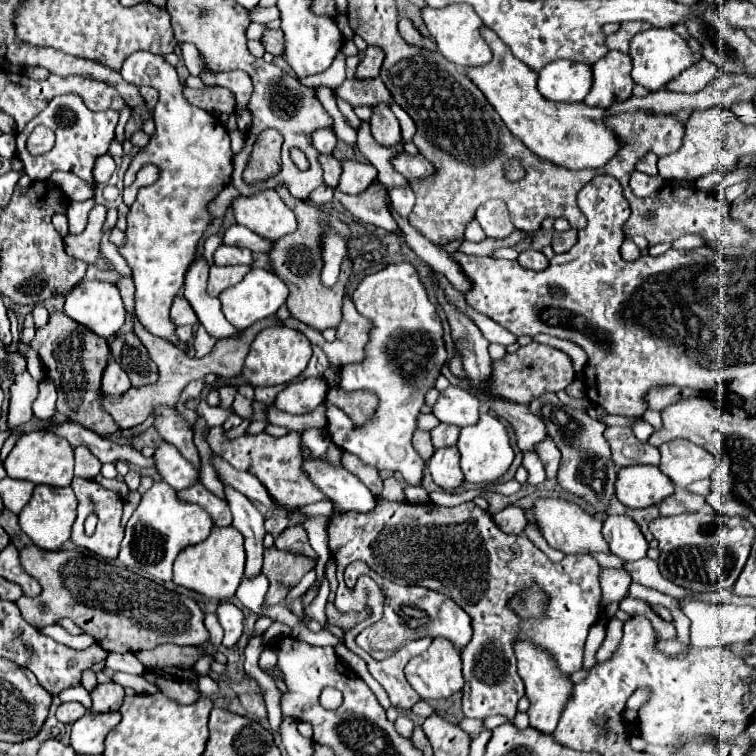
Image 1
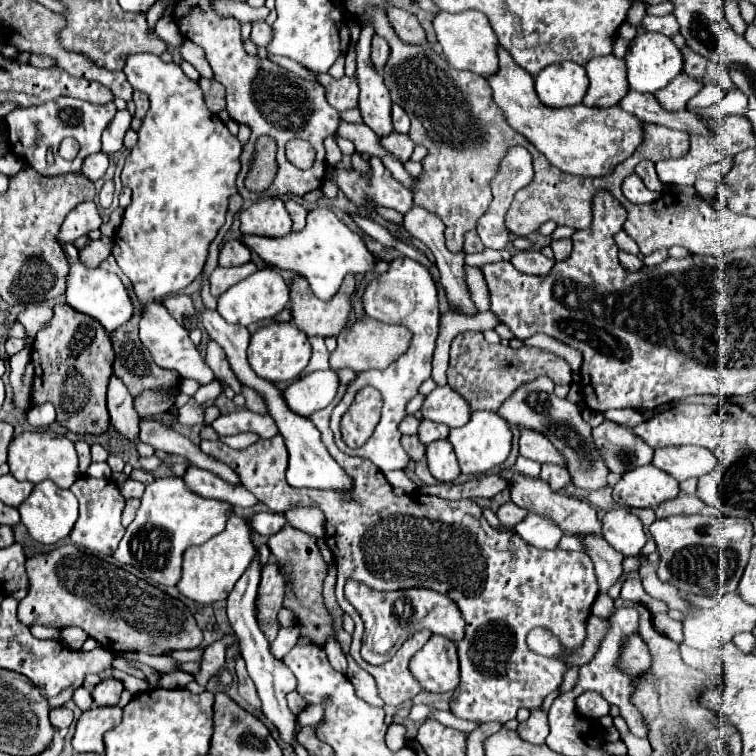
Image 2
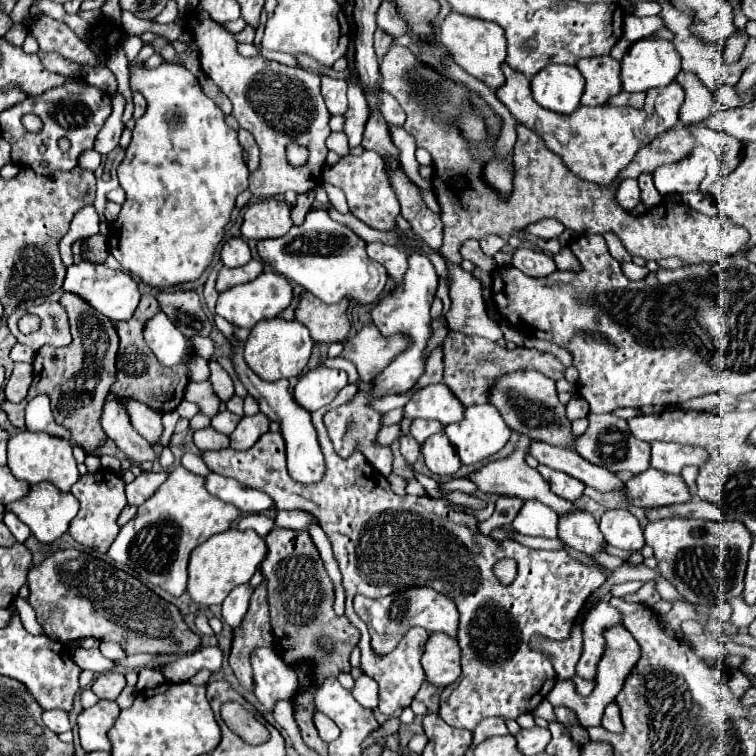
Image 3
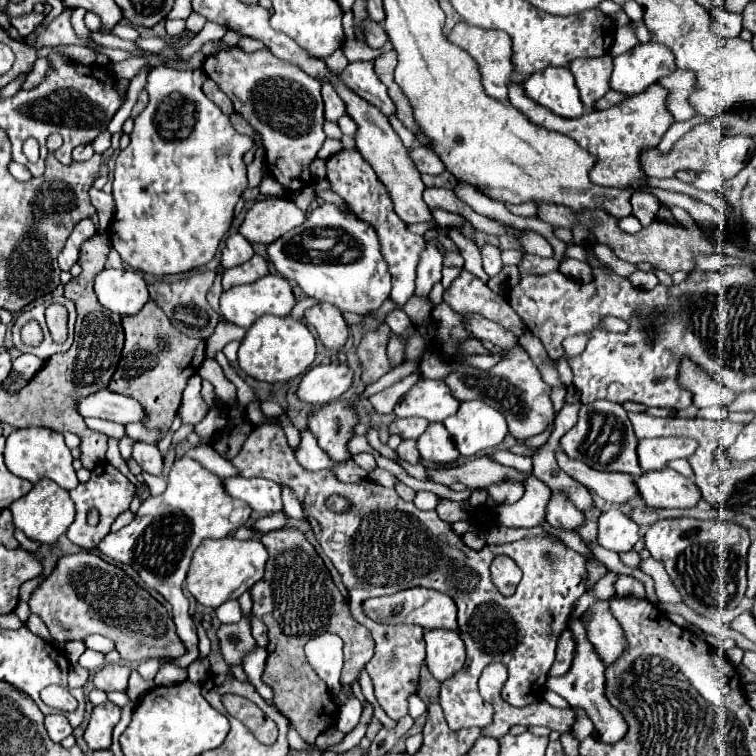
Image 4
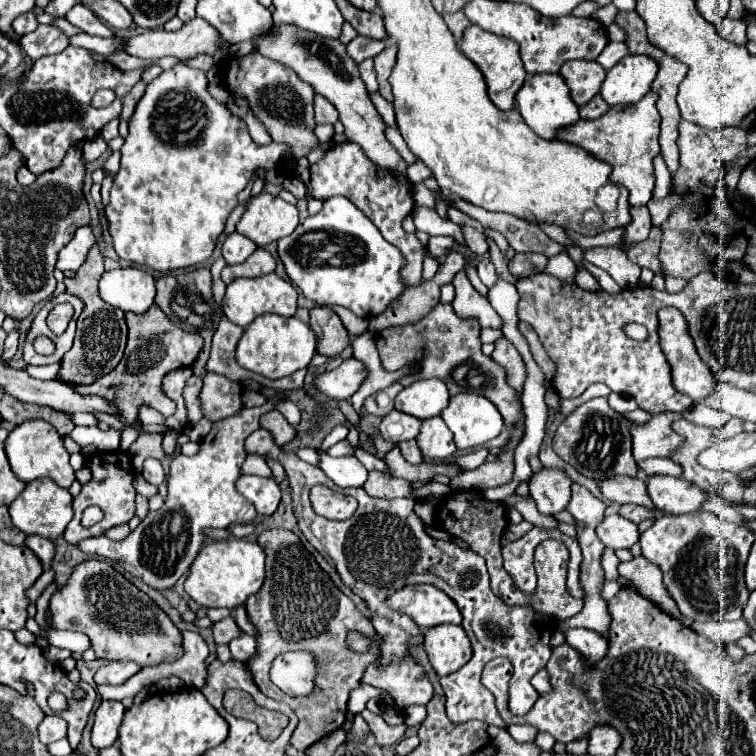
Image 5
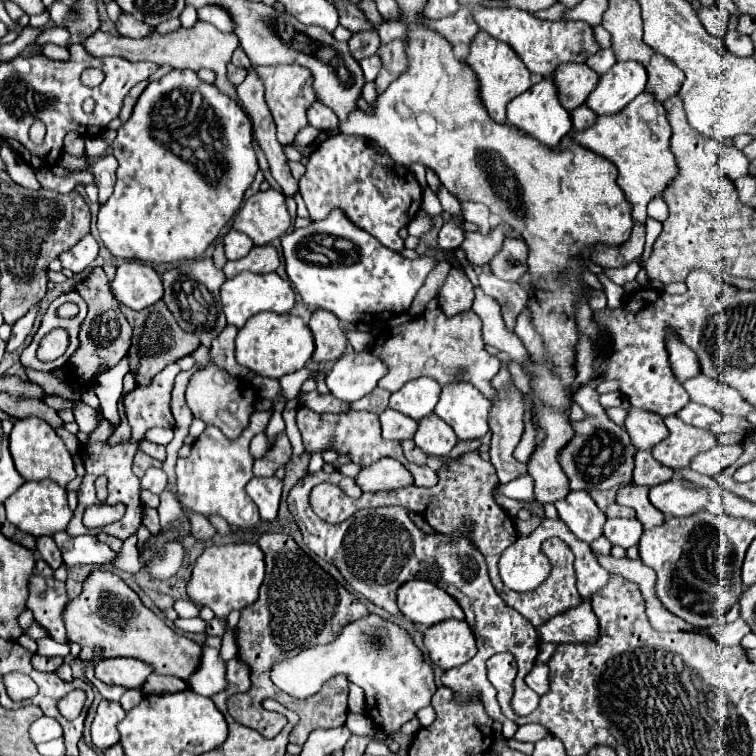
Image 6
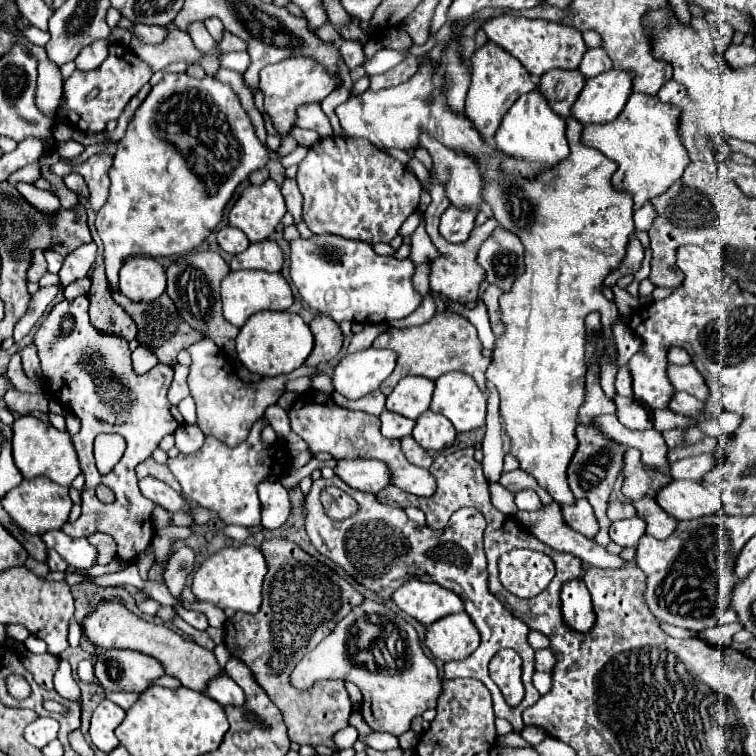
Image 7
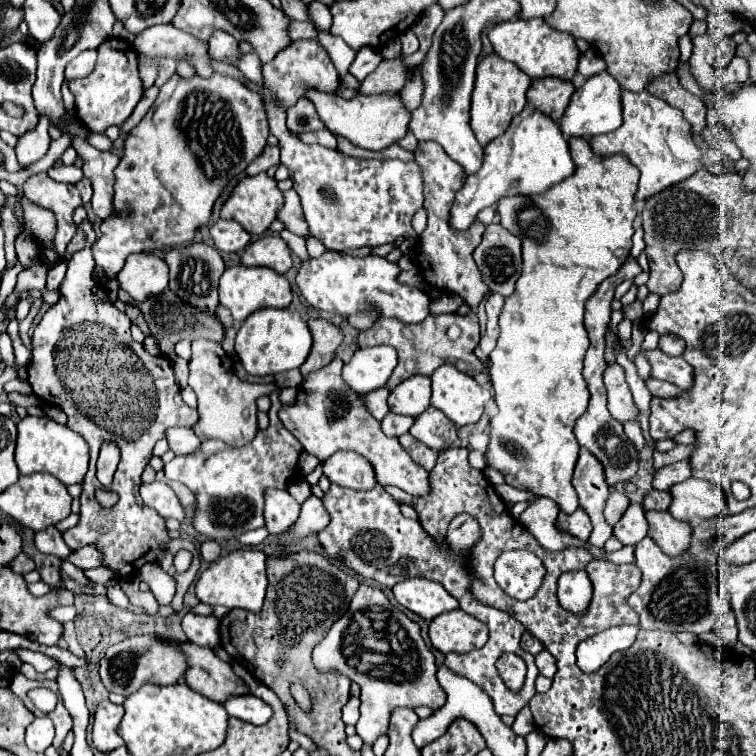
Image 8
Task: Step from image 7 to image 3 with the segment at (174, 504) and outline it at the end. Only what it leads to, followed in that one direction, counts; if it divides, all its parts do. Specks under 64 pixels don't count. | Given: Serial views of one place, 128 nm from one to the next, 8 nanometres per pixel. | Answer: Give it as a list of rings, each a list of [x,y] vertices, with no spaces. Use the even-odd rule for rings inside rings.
[[[110,396],[104,404],[102,412],[102,428],[108,438],[116,442],[116,446],[134,462],[142,464],[144,460],[154,462],[156,454],[154,448],[134,432],[134,426],[130,424],[130,416],[126,416],[126,408],[122,408],[122,400],[118,396]]]

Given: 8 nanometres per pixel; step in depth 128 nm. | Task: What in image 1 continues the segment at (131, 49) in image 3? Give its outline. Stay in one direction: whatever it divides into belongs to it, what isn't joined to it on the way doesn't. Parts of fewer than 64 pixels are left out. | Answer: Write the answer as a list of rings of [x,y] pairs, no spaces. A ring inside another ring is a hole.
[[[134,52],[124,60],[120,72],[126,82],[134,86],[152,86],[160,92],[154,108],[156,136],[134,156],[126,170],[124,184],[132,184],[136,170],[144,164],[156,164],[160,168],[160,178],[152,186],[138,190],[138,198],[128,212],[126,244],[120,252],[132,266],[138,322],[154,336],[170,340],[178,348],[186,348],[186,342],[180,342],[174,336],[176,326],[170,322],[168,312],[174,296],[184,284],[184,272],[196,256],[196,244],[212,220],[206,212],[206,204],[214,200],[226,184],[230,184],[230,136],[214,116],[184,100],[178,74],[162,56]]]

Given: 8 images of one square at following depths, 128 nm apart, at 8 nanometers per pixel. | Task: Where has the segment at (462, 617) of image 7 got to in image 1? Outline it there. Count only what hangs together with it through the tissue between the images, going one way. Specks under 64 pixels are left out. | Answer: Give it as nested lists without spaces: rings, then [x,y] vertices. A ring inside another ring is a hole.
[[[434,638],[424,654],[406,664],[404,672],[422,700],[450,698],[464,686],[460,652],[444,638]]]

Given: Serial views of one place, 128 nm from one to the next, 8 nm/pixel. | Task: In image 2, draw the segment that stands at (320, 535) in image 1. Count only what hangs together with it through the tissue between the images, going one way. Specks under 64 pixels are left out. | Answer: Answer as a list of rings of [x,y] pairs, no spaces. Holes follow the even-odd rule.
[[[298,623],[282,627],[274,642],[270,643],[270,651],[275,658],[282,659],[297,643],[301,626]]]

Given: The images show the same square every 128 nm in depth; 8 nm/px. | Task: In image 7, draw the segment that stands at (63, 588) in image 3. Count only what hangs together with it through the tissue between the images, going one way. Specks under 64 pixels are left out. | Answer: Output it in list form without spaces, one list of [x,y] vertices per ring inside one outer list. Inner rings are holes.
[[[110,598],[110,600],[102,600],[100,604],[96,604],[94,610],[90,614],[86,614],[80,628],[82,628],[82,636],[94,648],[136,650],[136,652],[142,652],[146,656],[160,660],[160,664],[164,666],[164,672],[168,676],[176,676],[182,682],[182,686],[186,686],[190,690],[204,692],[208,680],[212,680],[220,672],[212,650],[202,648],[192,640],[184,640],[180,634],[176,634],[174,630],[170,630],[162,624],[154,624],[154,622],[140,618],[138,614],[128,610],[120,598]]]

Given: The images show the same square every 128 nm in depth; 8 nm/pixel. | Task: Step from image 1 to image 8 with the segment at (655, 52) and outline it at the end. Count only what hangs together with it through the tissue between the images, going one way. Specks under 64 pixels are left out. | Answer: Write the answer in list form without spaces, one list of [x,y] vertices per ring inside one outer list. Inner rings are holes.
[[[600,72],[600,74],[594,74],[592,78],[588,78],[584,82],[584,86],[580,86],[570,98],[570,104],[568,104],[568,108],[560,120],[562,132],[568,138],[572,138],[572,136],[592,138],[598,134],[614,132],[622,124],[620,92],[622,92],[622,88],[618,84],[618,80],[614,80],[614,76],[610,76],[610,72]]]

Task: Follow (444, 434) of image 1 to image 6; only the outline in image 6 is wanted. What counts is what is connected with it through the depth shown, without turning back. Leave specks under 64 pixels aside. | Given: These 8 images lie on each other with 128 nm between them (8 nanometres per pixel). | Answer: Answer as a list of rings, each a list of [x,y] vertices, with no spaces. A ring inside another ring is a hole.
[[[392,408],[380,414],[380,422],[382,422],[382,438],[386,440],[402,442],[402,440],[412,438],[416,432],[416,422]]]

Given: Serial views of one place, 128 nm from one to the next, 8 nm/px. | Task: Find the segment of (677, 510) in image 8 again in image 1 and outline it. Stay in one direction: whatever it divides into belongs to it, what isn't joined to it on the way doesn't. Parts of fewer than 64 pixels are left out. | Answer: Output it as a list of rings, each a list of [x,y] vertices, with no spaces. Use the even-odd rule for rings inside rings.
[[[658,466],[620,468],[616,478],[616,498],[628,508],[648,508],[674,492],[674,484]]]

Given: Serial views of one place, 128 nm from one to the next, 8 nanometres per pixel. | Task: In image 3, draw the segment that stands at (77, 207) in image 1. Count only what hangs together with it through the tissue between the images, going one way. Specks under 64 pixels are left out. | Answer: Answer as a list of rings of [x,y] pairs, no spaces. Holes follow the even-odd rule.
[[[92,204],[84,206],[82,210],[76,212],[76,216],[72,218],[70,222],[70,230],[62,236],[60,240],[60,256],[62,256],[62,262],[66,266],[72,264],[72,254],[70,254],[70,244],[76,240],[76,238],[86,238],[86,236],[94,236],[98,234],[98,224],[100,224],[100,216],[98,212],[94,210]]]

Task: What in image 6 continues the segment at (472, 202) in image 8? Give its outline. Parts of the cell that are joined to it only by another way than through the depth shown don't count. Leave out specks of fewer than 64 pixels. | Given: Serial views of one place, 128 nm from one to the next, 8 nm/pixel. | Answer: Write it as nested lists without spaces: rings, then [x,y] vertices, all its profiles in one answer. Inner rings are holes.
[[[544,78],[538,84],[532,84],[526,92],[516,96],[508,104],[508,116],[510,116],[508,124],[524,130],[526,134],[534,136],[536,140],[540,140],[542,144],[546,144],[550,148],[558,146],[560,140],[572,130],[570,112],[566,112],[566,108],[562,108],[562,104],[558,104],[558,92],[554,92],[550,78]],[[450,220],[442,226],[440,234],[438,234],[438,248],[444,252],[452,252],[456,250],[464,240],[464,230],[460,226],[458,220]]]

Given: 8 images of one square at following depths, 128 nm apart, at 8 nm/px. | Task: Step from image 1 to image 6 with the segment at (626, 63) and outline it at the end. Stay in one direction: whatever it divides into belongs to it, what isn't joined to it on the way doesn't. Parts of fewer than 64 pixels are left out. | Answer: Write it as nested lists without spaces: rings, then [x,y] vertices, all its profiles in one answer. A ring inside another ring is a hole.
[[[560,64],[554,72],[560,104],[572,112],[586,102],[586,96],[596,88],[600,76],[586,64]]]

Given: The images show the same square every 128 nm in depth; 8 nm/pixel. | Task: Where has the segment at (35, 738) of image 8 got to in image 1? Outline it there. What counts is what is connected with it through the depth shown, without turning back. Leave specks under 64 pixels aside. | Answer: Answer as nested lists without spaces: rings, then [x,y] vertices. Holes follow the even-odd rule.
[[[64,702],[64,704],[60,704],[58,710],[56,710],[56,718],[58,718],[60,722],[64,722],[64,724],[72,724],[72,722],[76,722],[78,718],[82,718],[86,712],[88,712],[88,710],[86,710],[80,702]]]

